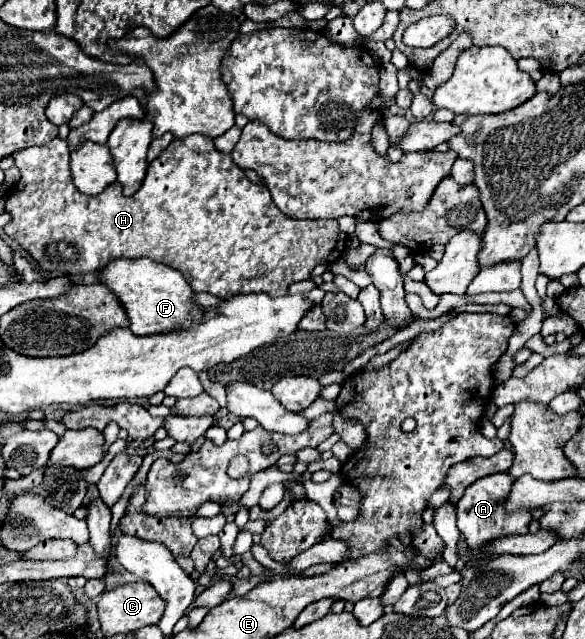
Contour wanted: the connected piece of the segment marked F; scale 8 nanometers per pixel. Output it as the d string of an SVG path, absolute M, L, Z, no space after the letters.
M118 257L98 271L100 283L104 283L124 307L130 331L136 335L164 333L164 329L178 329L194 325L202 313L202 307L194 303L188 281L172 267L156 263L152 259L124 259Z

